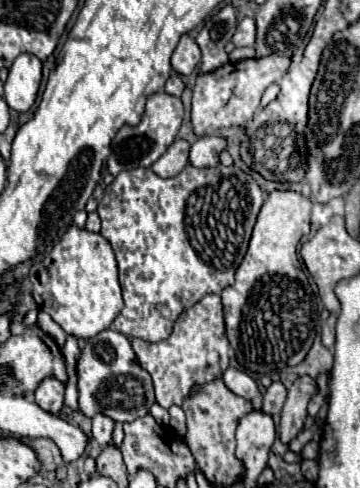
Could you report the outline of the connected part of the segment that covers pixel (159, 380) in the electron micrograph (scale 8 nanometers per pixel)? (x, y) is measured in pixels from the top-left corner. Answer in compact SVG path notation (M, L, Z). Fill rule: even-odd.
M205 296L193 308L185 310L175 322L175 328L167 340L155 344L145 340L133 340L131 346L139 358L139 364L153 376L157 404L165 410L173 404L181 406L183 398L193 386L201 386L215 378L221 378L221 374L229 368L231 346L227 342L221 298ZM211 352L217 354L217 360L211 360Z

